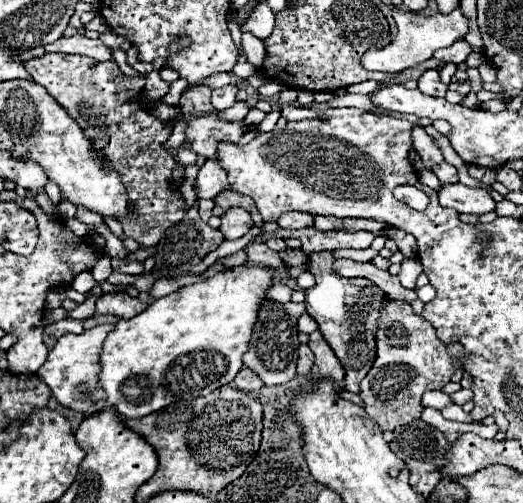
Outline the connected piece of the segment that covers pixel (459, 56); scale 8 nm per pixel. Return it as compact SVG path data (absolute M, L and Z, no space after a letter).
M460 38L460 40L456 40L450 48L442 48L442 50L436 50L434 52L434 58L438 60L438 62L454 62L454 64L460 64L460 62L464 62L466 58L468 58L468 54L472 52L472 48L470 48L470 44L464 40L464 38Z

